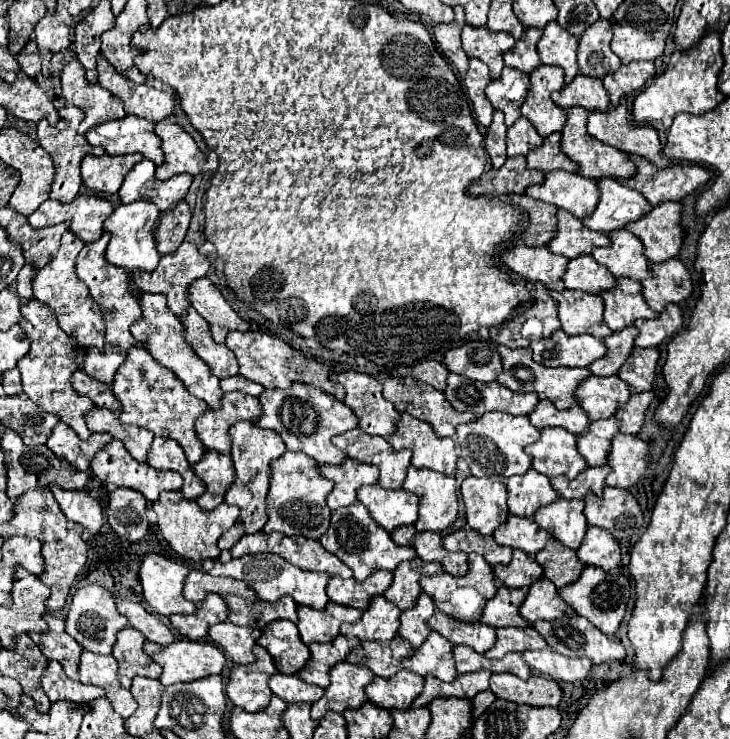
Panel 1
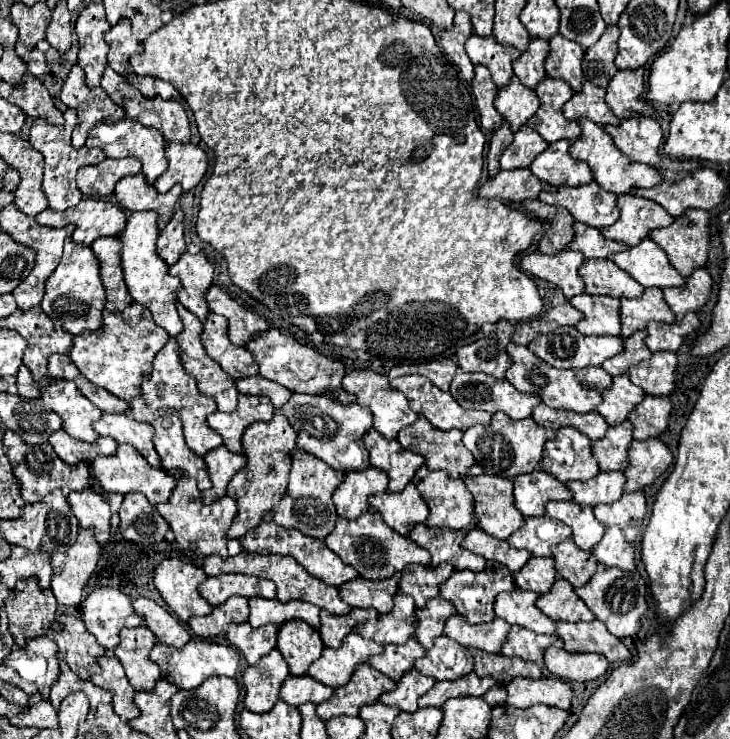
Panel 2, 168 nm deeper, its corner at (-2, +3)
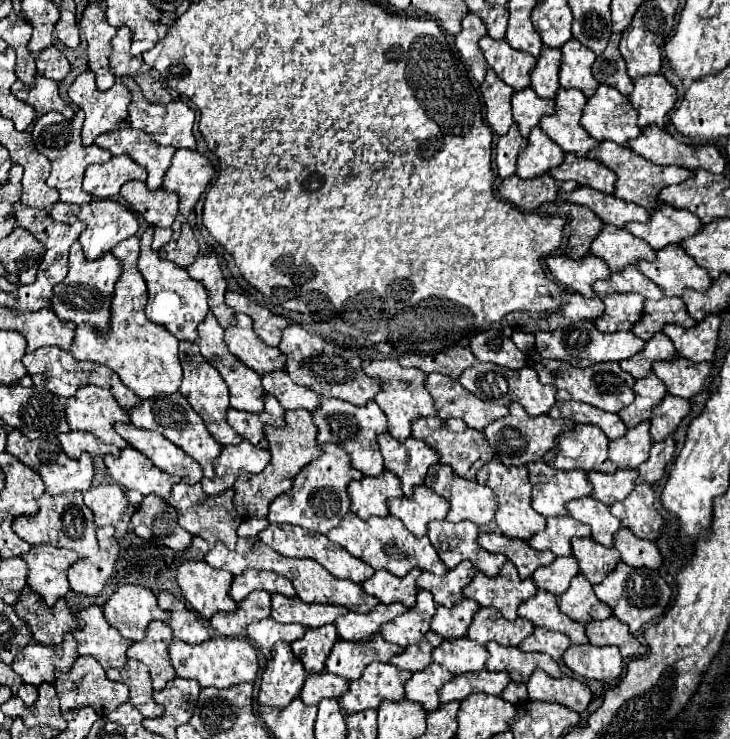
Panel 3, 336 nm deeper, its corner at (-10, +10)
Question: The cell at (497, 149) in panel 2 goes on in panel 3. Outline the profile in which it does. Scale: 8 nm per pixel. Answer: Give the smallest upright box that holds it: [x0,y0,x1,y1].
[495,124,527,178]

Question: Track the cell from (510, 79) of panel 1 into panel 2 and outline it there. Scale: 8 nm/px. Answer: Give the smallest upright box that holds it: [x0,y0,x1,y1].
[495,77,539,133]

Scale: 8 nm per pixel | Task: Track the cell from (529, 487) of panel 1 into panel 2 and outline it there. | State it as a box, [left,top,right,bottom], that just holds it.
[515,467,571,517]

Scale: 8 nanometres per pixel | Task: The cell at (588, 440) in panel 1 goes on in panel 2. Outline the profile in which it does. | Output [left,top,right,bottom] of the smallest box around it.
[591,421,633,471]

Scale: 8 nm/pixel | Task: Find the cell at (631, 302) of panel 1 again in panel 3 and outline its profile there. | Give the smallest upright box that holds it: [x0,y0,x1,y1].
[633,296,695,340]

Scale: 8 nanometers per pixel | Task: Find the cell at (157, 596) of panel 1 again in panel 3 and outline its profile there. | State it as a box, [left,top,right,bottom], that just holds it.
[177,560,237,618]

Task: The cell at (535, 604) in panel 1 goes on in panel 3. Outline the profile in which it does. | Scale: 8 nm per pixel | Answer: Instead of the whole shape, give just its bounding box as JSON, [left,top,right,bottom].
[559,574,611,624]

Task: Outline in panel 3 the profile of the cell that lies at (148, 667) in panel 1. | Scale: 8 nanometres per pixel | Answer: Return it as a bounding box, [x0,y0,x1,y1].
[127,620,177,690]

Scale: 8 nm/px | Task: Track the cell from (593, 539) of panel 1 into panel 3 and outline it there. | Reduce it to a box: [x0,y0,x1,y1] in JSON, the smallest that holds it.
[615,528,661,570]

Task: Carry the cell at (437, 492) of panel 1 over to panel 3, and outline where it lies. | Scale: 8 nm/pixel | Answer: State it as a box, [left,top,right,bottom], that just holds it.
[425,464,493,526]

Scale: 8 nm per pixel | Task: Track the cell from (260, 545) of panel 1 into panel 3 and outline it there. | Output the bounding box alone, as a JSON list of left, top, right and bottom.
[259,524,373,584]

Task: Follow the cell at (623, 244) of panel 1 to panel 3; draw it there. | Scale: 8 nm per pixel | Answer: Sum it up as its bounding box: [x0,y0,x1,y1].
[637,244,711,296]

